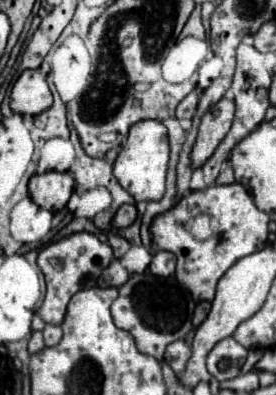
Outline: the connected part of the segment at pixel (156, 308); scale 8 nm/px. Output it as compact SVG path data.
M151 272L133 274L121 288L117 300L111 304L111 316L117 328L127 330L135 342L137 350L153 356L155 360L163 360L165 348L175 342L183 340L191 330L191 316L195 310L195 302L187 288L183 288L175 276L161 278L153 276Z

